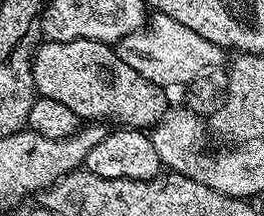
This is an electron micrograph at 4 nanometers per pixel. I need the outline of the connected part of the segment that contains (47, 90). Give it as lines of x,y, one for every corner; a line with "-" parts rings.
52,40
39,43
37,50
34,51
32,74
34,75
34,91
38,96
52,98
63,106
68,106
68,110
72,110
72,114
76,114
82,122
109,122
114,126
149,130
168,111
167,93
158,85
148,82
144,74
136,74
136,70
132,70
128,62
121,60
111,45
101,44
98,40
73,40
72,42

